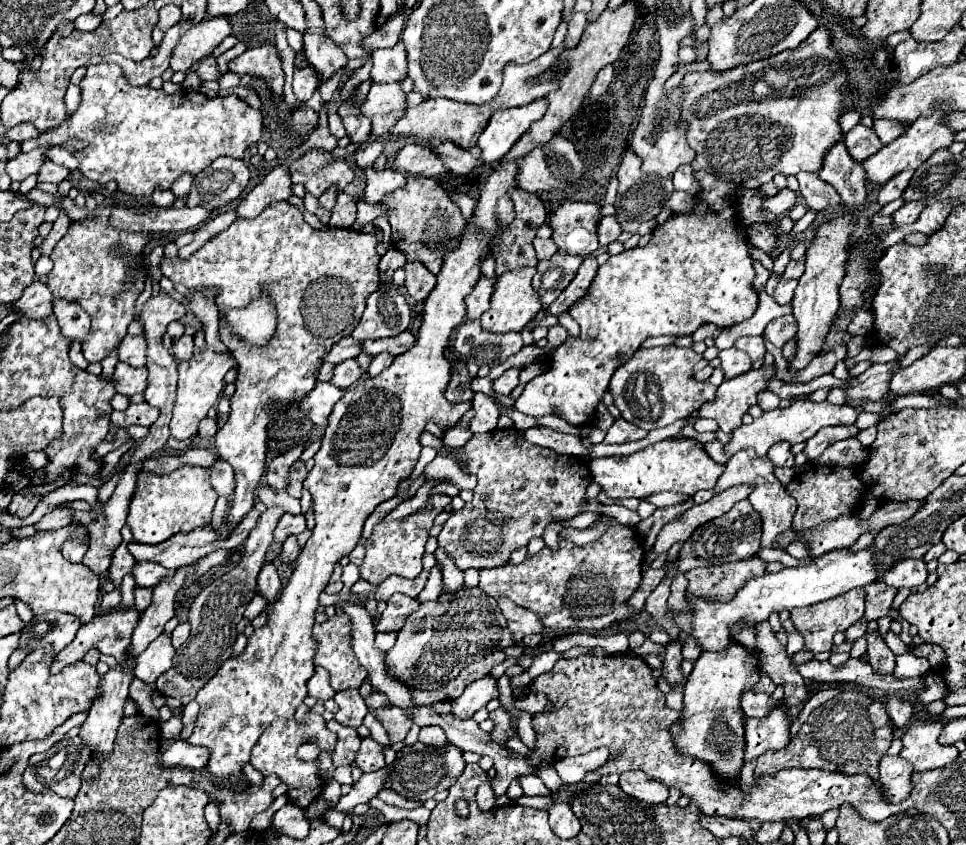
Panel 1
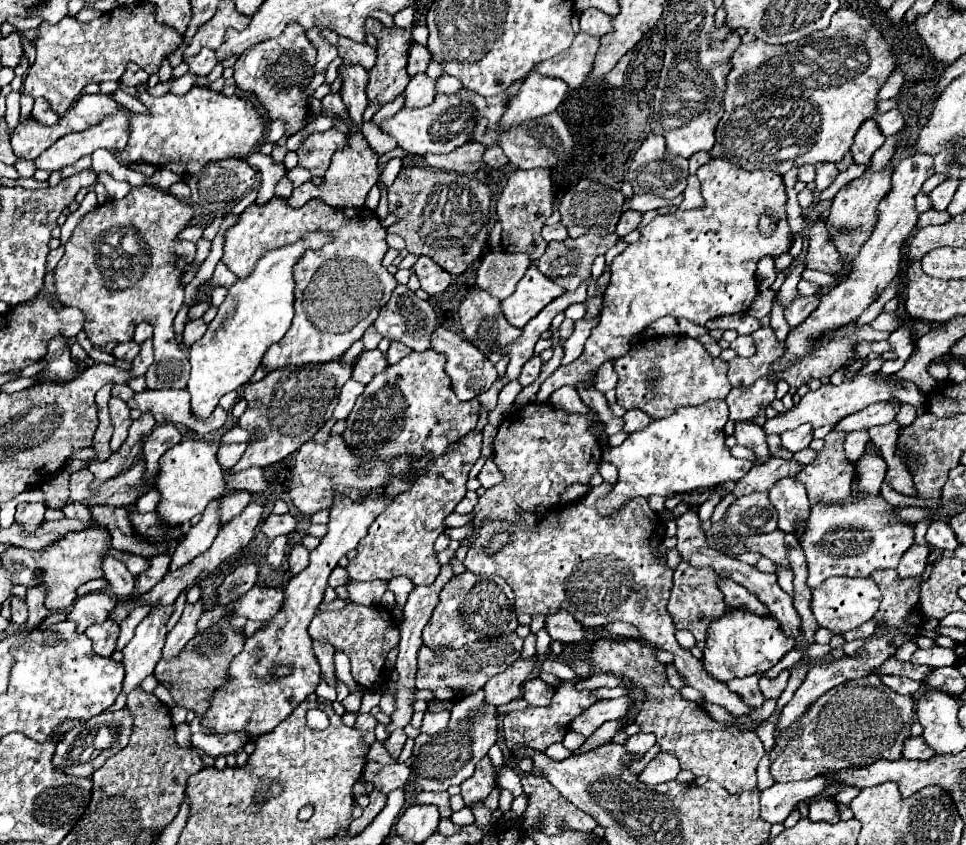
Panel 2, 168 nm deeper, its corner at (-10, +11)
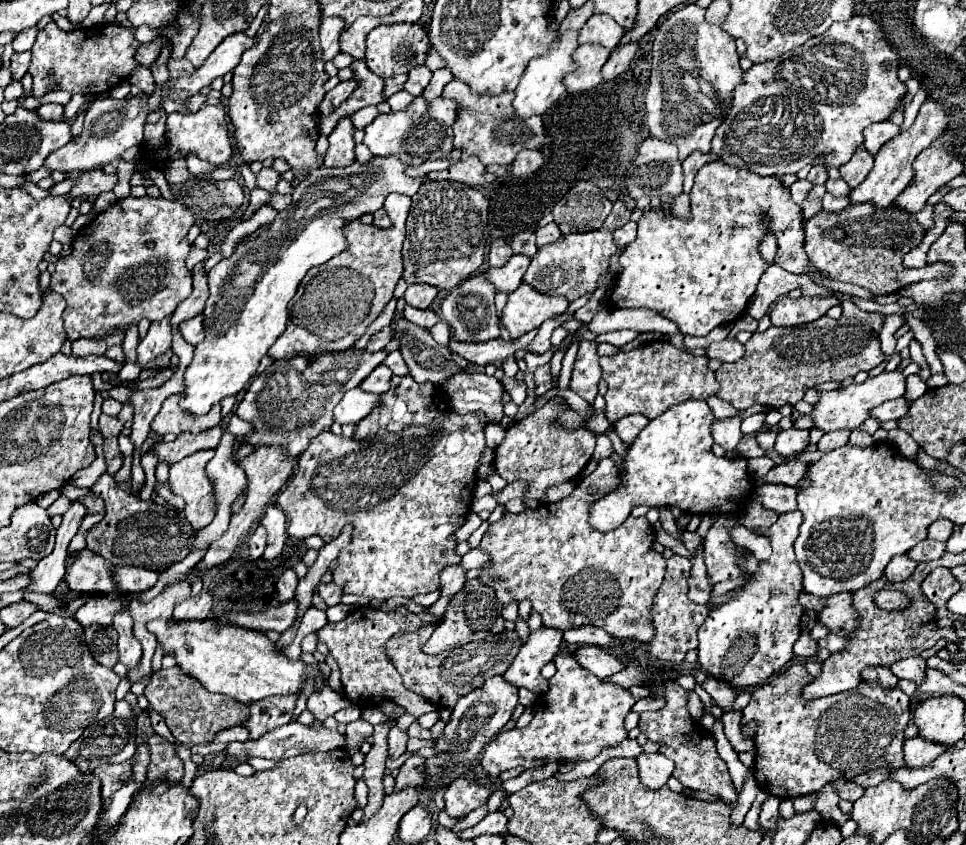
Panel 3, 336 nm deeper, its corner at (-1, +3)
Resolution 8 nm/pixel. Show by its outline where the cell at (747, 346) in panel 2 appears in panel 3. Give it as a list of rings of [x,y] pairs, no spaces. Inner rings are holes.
[[[721,340],[711,346],[707,346],[707,358],[717,358],[721,362],[735,362],[745,352],[743,344],[739,340]]]

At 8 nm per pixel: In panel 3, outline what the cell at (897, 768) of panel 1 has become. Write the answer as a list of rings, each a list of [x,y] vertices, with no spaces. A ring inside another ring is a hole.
[[[911,738],[903,742],[903,754],[905,754],[905,766],[909,768],[923,768],[927,764],[931,764],[945,748],[941,748],[939,744],[927,742],[923,738]]]

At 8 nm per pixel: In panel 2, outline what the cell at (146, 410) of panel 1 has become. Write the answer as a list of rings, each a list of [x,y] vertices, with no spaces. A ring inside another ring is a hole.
[[[144,390],[134,394],[126,404],[128,408],[138,408],[142,412],[152,410],[158,424],[182,424],[198,434],[218,430],[228,416],[228,412],[218,406],[206,420],[196,418],[191,412],[187,390]]]

